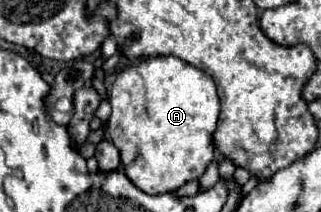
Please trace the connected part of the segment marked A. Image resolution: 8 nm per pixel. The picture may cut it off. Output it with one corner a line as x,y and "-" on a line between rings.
167,55
167,57
149,57
141,59
137,65
129,65
123,69
111,89
111,119
109,119
109,137
111,143
121,153
121,165
125,175
137,185
141,191
149,195
173,193
183,187
187,181
199,179
207,165
213,161
213,129
217,125
219,115
219,97
215,91
213,79
193,67
191,63

